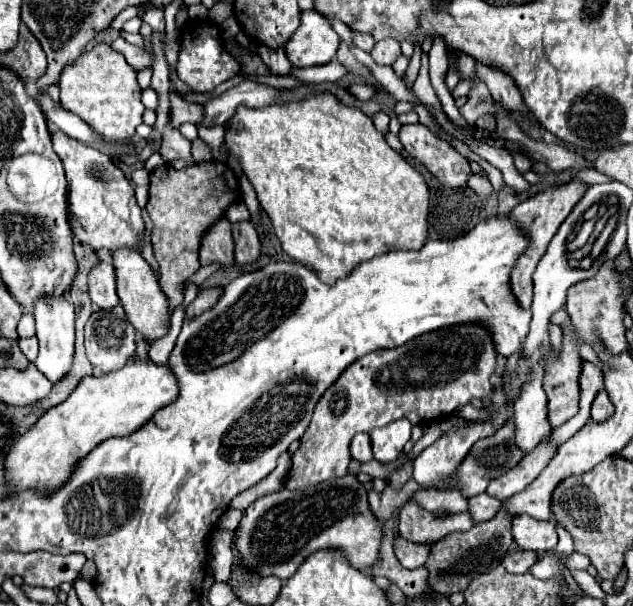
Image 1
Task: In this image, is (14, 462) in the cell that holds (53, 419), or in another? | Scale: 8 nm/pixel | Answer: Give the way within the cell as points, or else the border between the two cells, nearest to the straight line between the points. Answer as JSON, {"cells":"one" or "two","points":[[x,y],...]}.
{"cells":"one","points":[[34,439]]}

